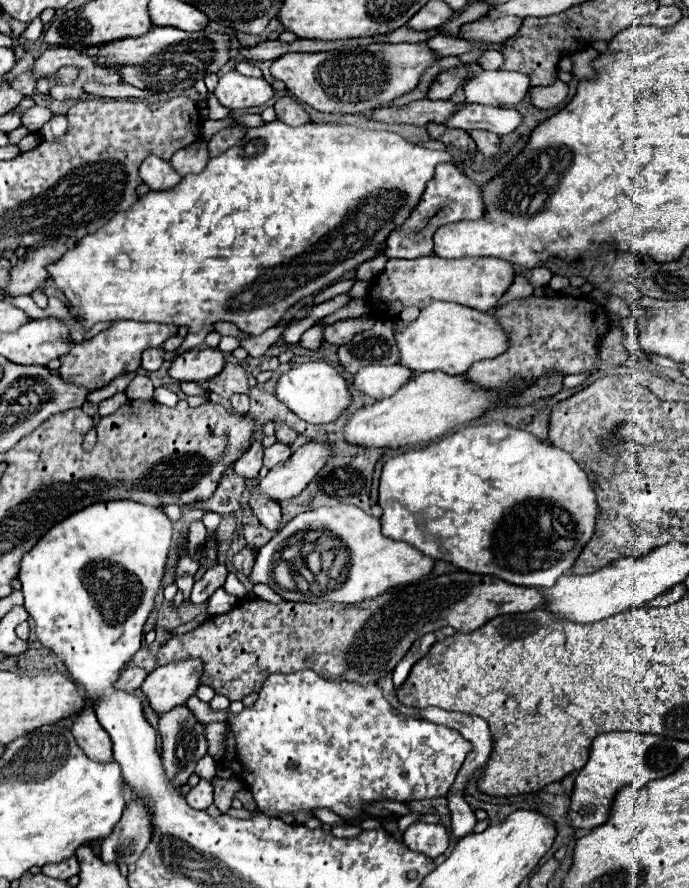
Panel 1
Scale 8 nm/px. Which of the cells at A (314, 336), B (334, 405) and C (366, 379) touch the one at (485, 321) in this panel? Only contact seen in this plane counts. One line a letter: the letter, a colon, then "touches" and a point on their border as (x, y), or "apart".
A: apart
B: apart
C: touches (407, 367)

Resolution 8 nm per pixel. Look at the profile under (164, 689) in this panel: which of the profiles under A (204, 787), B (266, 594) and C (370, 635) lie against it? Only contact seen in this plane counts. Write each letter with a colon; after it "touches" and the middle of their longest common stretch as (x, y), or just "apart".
A: apart
B: apart
C: touches (186, 659)

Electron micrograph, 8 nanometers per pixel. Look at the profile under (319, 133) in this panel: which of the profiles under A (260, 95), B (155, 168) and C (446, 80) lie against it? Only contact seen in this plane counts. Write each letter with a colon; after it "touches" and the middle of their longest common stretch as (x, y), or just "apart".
A: apart
B: touches (169, 188)
C: apart

